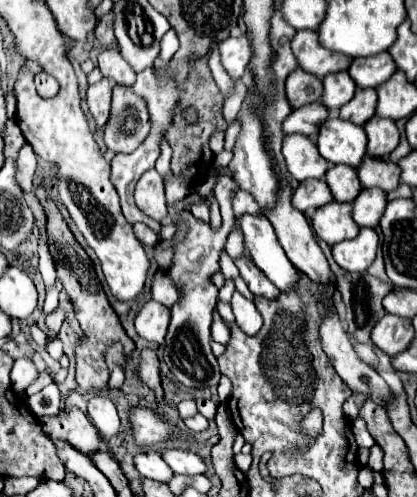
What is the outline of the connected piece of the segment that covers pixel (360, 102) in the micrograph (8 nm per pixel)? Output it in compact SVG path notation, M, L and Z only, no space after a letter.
M357 88L353 100L341 108L341 120L349 120L357 126L363 126L367 120L375 116L377 106L377 92L373 88Z

